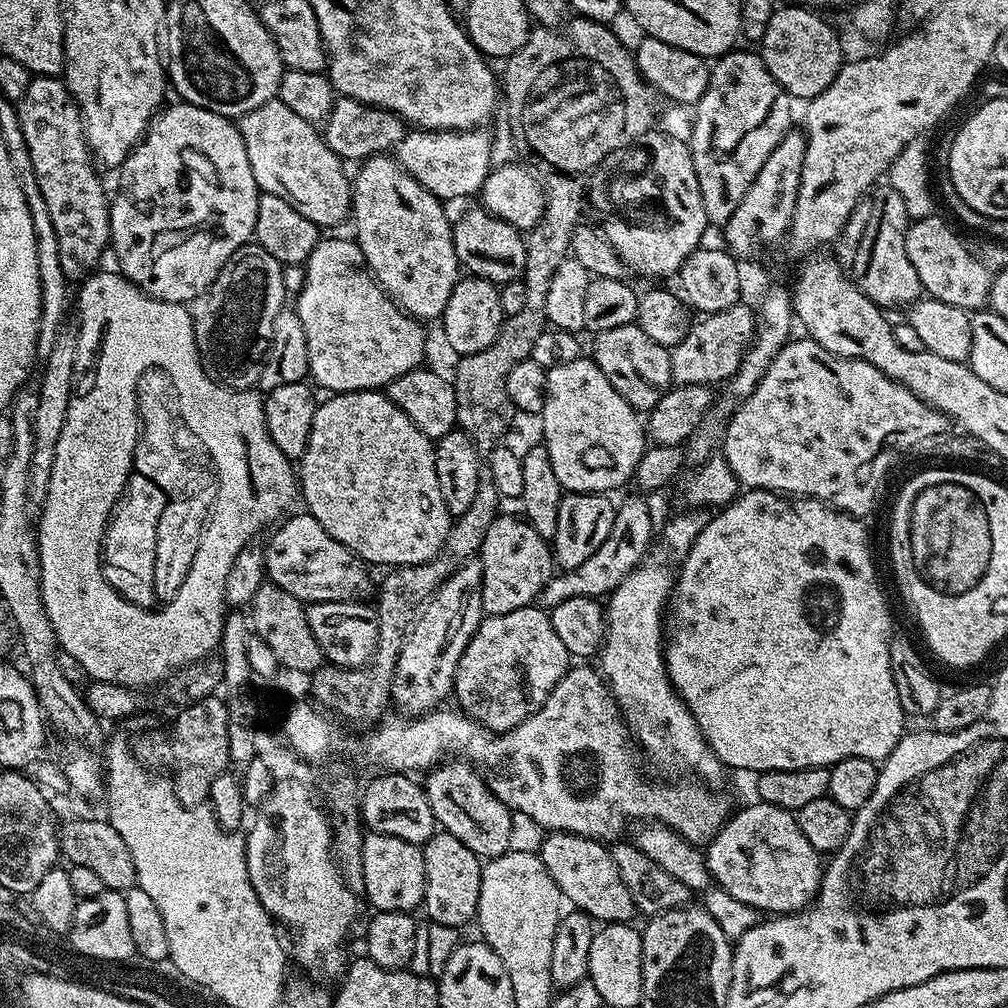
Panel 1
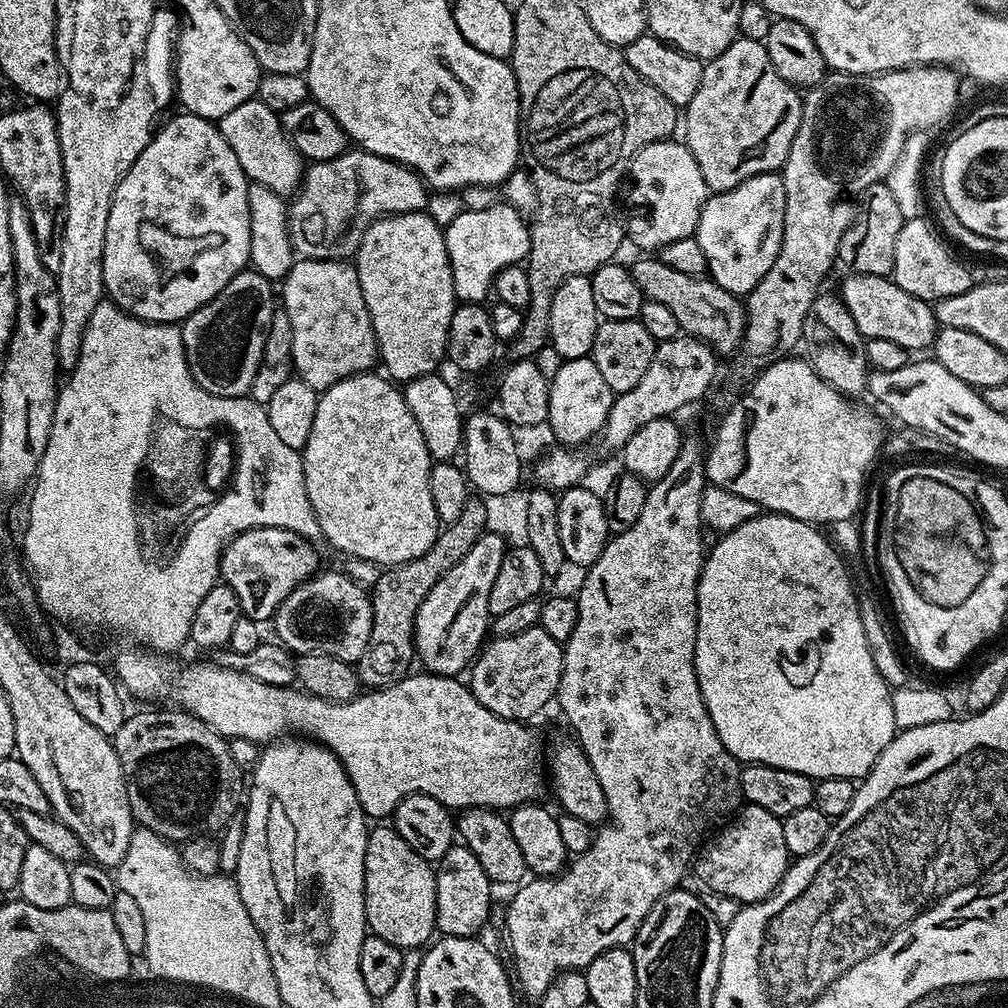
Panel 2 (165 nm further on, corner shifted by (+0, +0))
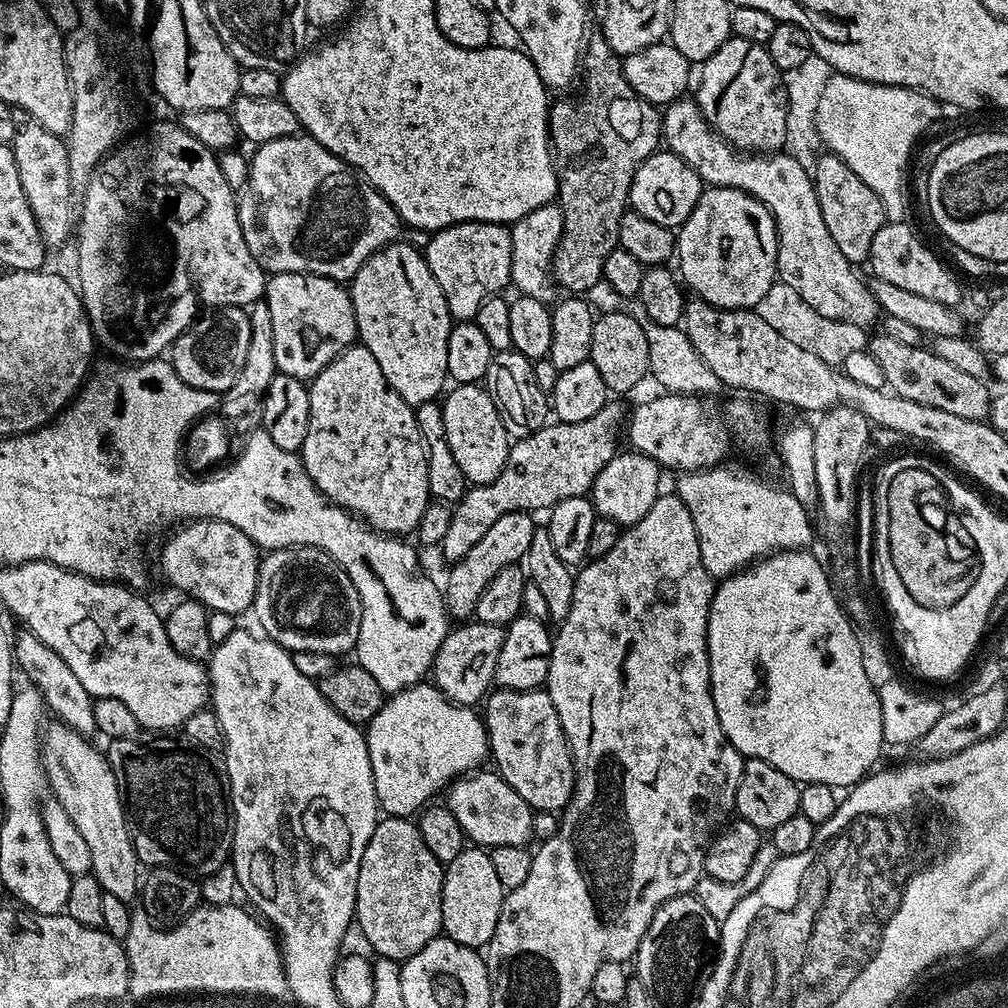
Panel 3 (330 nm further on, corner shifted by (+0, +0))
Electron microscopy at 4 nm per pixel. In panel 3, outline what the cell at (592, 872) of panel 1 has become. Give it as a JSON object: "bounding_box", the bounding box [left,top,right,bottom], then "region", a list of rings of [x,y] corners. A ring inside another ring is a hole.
{"bounding_box":[446,770,534,850],"region":[[[477,770],[461,776],[447,789],[446,807],[458,818],[465,837],[485,850],[498,846],[525,846],[533,839],[534,810],[495,770]]]}

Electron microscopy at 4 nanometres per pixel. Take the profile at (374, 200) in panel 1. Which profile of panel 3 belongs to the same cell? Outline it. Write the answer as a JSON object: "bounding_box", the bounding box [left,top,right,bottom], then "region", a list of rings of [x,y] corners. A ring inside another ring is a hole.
{"bounding_box":[350,243,454,406],"region":[[[404,243],[387,244],[382,250],[375,252],[352,277],[350,291],[359,343],[366,350],[370,350],[370,354],[374,354],[392,389],[407,404],[415,406],[433,403],[445,391],[444,380],[449,379],[446,342],[450,338],[454,321],[446,306],[446,294],[442,294],[442,286],[438,286],[438,278],[434,278],[423,251],[412,244]]]}

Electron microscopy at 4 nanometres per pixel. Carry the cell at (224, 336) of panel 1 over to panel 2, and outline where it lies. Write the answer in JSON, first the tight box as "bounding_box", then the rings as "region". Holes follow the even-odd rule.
{"bounding_box":[180,272,273,396],"region":[[[239,272],[210,302],[183,320],[180,333],[186,362],[202,390],[212,396],[246,396],[251,393],[258,362],[262,362],[262,346],[266,346],[266,334],[272,321],[272,288],[273,281],[258,272]]]}

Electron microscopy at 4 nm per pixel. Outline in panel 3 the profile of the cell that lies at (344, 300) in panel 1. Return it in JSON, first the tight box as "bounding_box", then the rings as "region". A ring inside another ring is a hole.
{"bounding_box":[263,272,357,382],"region":[[[277,272],[267,277],[263,299],[270,306],[270,319],[274,321],[274,362],[277,373],[311,382],[327,364],[338,358],[338,354],[357,343],[352,294],[341,281],[316,276],[312,272]]]}

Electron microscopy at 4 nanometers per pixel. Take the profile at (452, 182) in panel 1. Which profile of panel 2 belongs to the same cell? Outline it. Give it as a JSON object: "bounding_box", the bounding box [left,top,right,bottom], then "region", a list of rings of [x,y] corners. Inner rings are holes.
{"bounding_box":[287,150,426,260],"region":[[[349,150],[333,160],[321,160],[307,165],[298,191],[291,197],[287,209],[288,232],[297,257],[306,260],[348,260],[355,257],[362,234],[382,216],[423,212],[426,185],[413,168],[382,158],[373,152]]]}

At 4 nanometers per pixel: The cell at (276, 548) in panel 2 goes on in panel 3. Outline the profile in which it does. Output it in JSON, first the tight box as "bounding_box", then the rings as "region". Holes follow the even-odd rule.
{"bounding_box":[160,520,262,617],"region":[[[193,520],[172,534],[160,552],[160,572],[178,591],[184,592],[180,594],[213,612],[235,617],[252,608],[262,552],[247,534],[221,520]]]}

